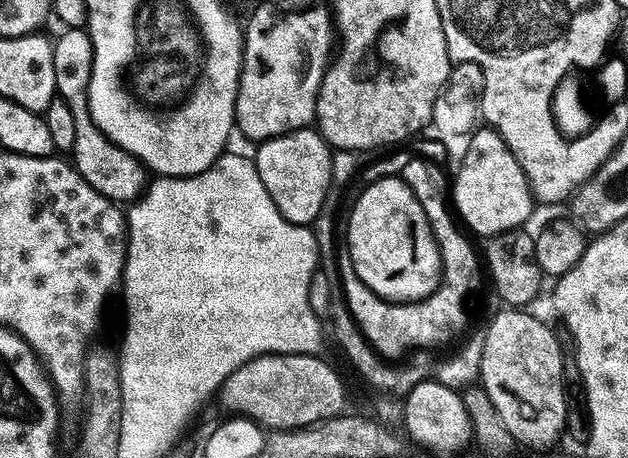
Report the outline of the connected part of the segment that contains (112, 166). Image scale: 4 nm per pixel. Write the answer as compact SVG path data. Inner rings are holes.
M70 27L61 30L60 36L55 36L52 44L54 53L54 75L56 94L70 105L70 113L74 113L74 149L71 158L76 171L98 193L112 200L117 205L128 205L145 190L146 168L138 162L126 149L114 145L92 123L88 108L88 82L92 72L92 42L87 30ZM76 158L76 159L75 159Z

